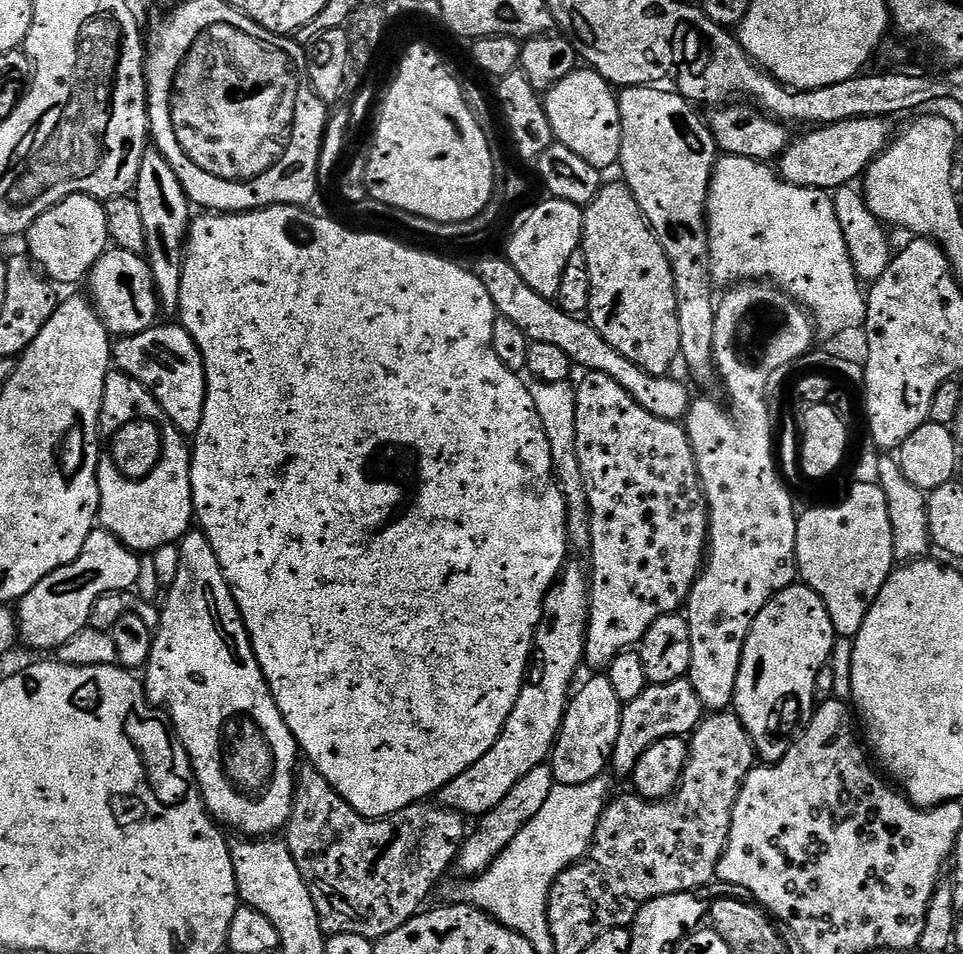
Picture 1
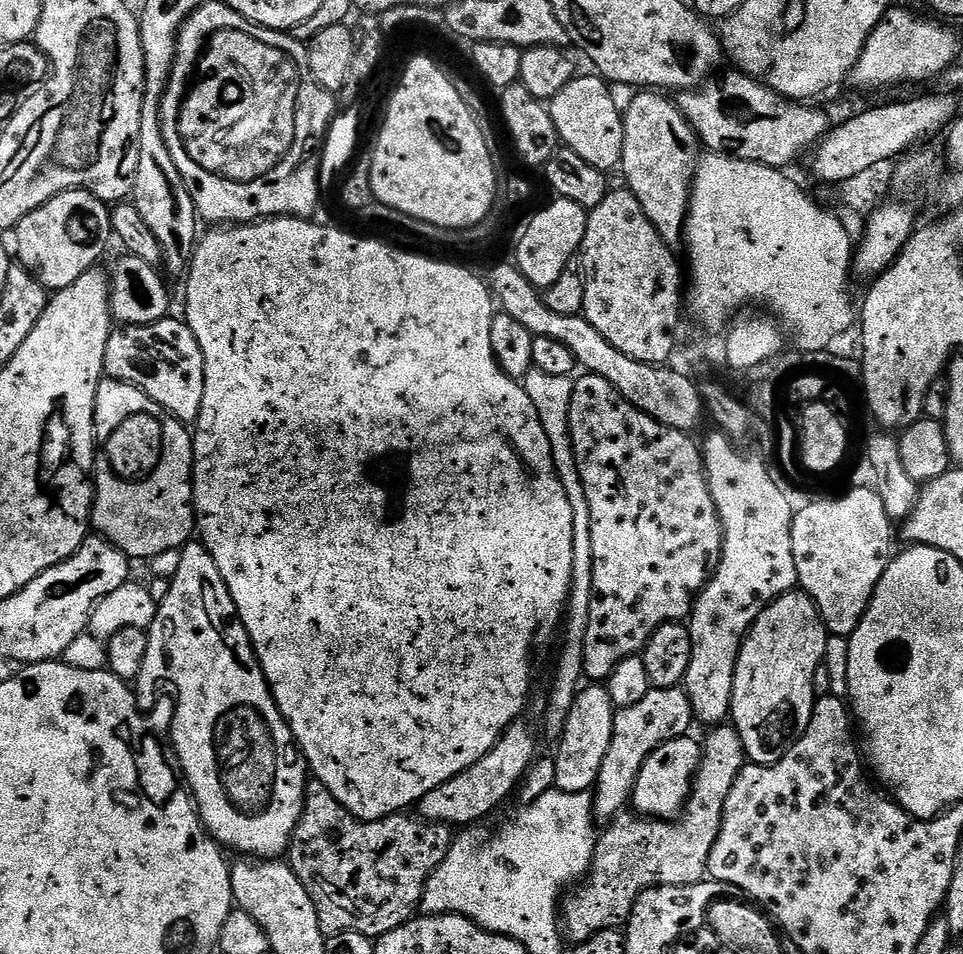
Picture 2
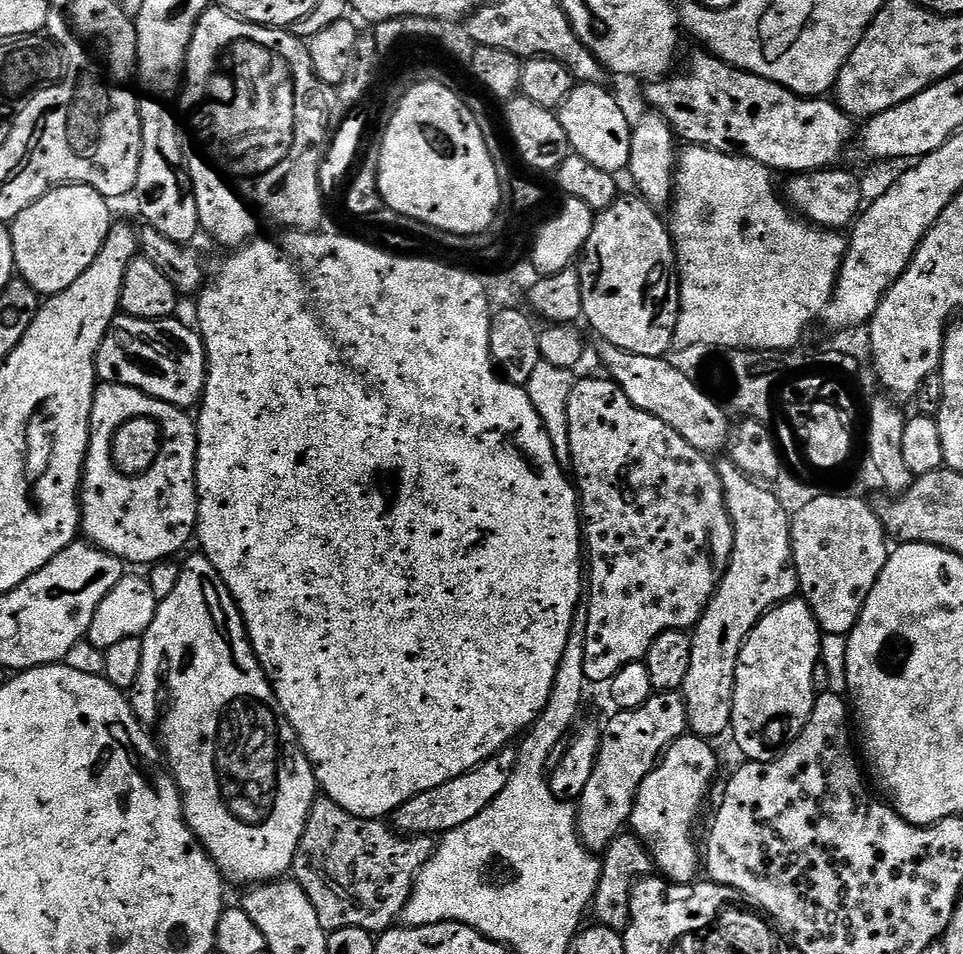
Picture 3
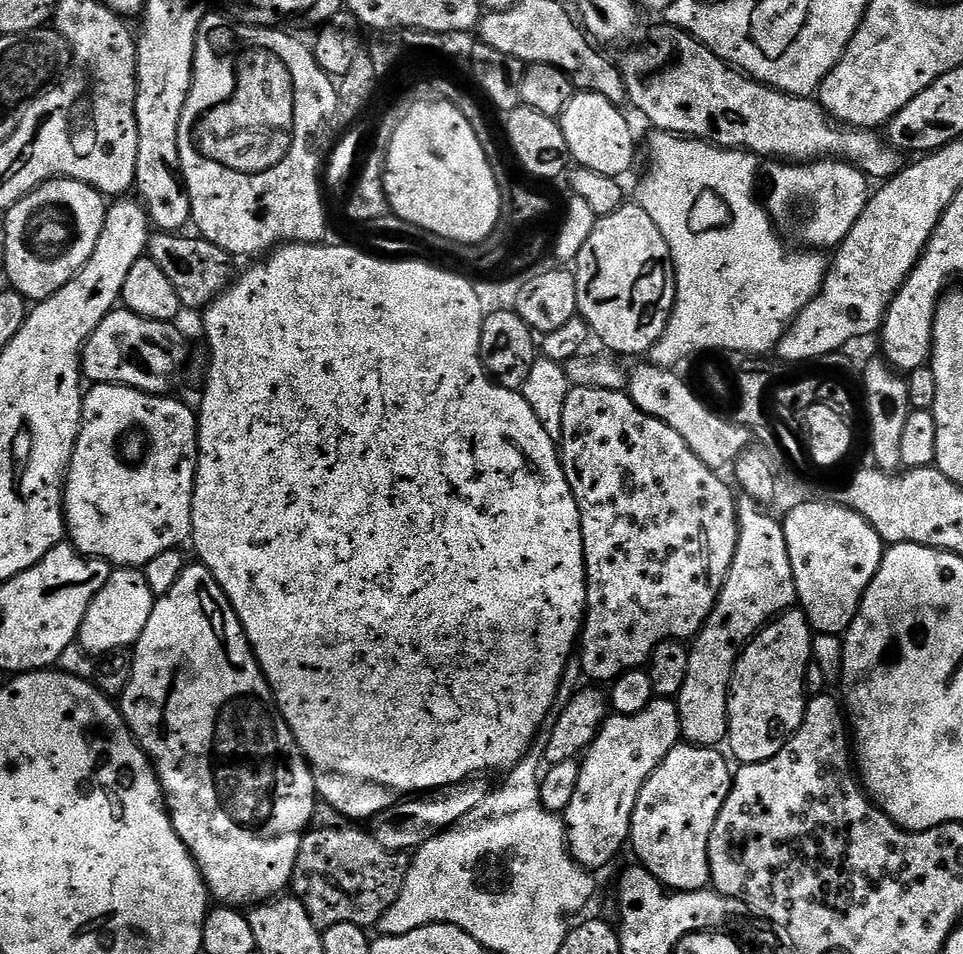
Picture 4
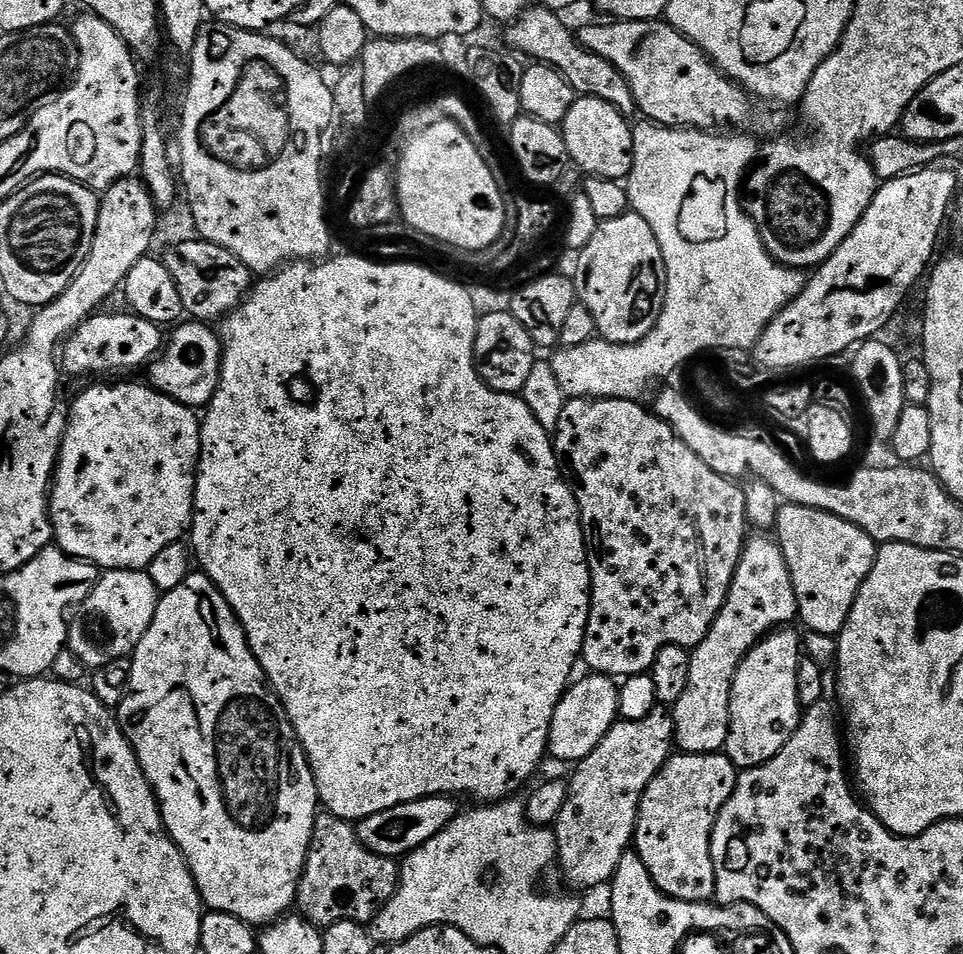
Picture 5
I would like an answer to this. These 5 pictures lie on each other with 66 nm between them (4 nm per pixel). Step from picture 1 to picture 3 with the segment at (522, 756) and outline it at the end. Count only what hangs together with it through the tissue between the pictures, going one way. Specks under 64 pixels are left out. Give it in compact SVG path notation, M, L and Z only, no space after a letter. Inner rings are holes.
M509 746L497 752L480 764L471 768L466 774L454 778L450 782L442 782L442 786L434 786L434 790L420 792L410 798L402 806L398 806L390 817L390 824L397 833L410 836L439 837L441 834L462 826L462 822L470 822L490 804L506 786L512 768L516 764L517 749Z

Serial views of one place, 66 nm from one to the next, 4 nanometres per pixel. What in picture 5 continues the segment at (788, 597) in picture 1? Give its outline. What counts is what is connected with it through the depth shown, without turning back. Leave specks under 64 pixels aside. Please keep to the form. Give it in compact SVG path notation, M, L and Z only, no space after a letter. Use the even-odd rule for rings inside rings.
M785 626L768 633L748 651L746 658L741 660L738 666L730 694L730 726L726 745L726 754L737 769L756 768L760 764L770 762L770 758L778 755L782 746L790 742L790 738L796 733L796 727L800 724L802 709L798 702L796 674L802 653L800 653L800 636L794 629L795 627Z

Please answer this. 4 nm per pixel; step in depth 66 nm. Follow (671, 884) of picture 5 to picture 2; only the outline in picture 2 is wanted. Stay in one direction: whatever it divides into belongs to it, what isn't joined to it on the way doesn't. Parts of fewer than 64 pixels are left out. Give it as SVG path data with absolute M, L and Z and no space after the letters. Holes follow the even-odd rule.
M691 735L675 736L670 742L660 744L658 750L654 750L650 754L650 758L646 758L646 762L636 779L636 788L632 791L630 801L631 807L639 815L671 821L673 818L679 817L680 813L684 811L684 803L688 801L688 795L692 792L692 781L696 779L696 774L700 771L702 755L701 741L692 739Z

